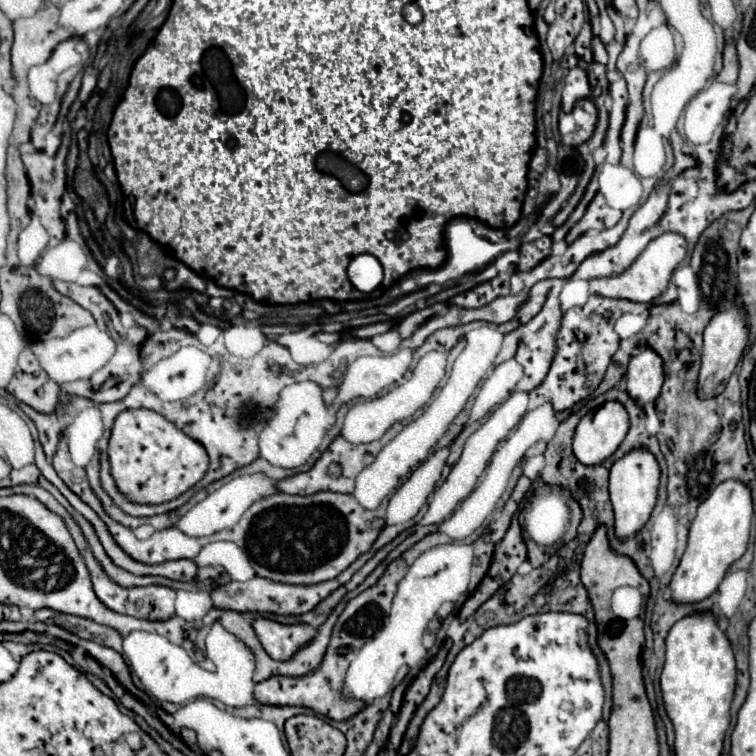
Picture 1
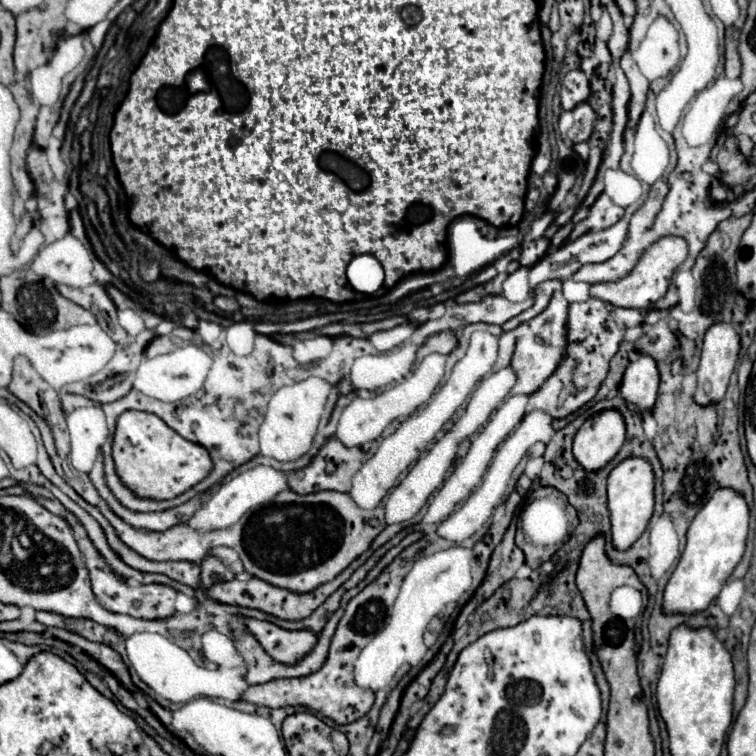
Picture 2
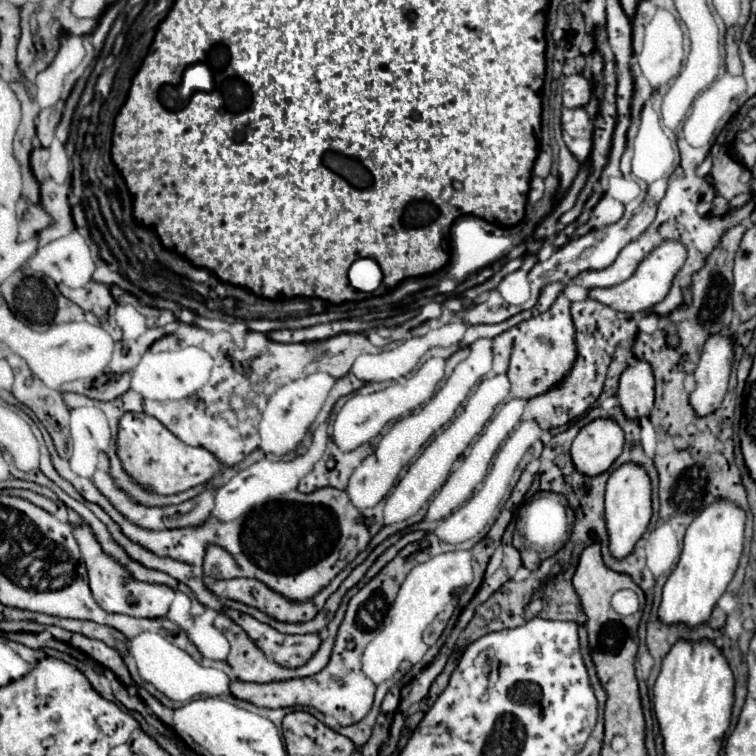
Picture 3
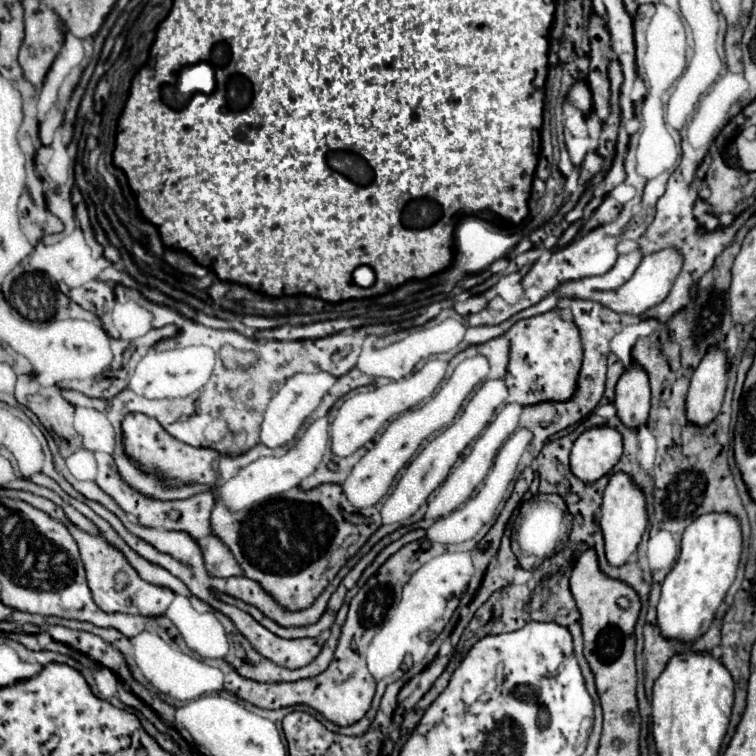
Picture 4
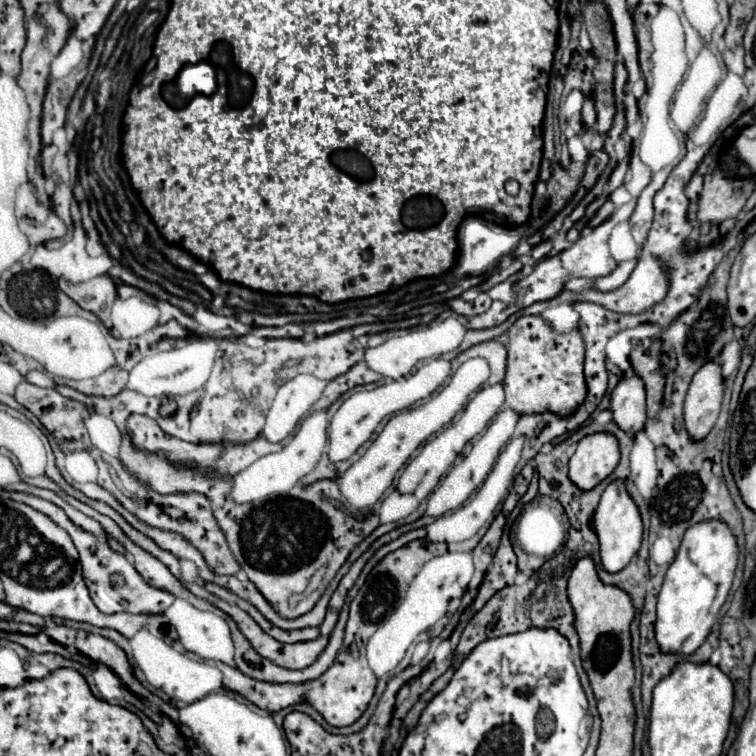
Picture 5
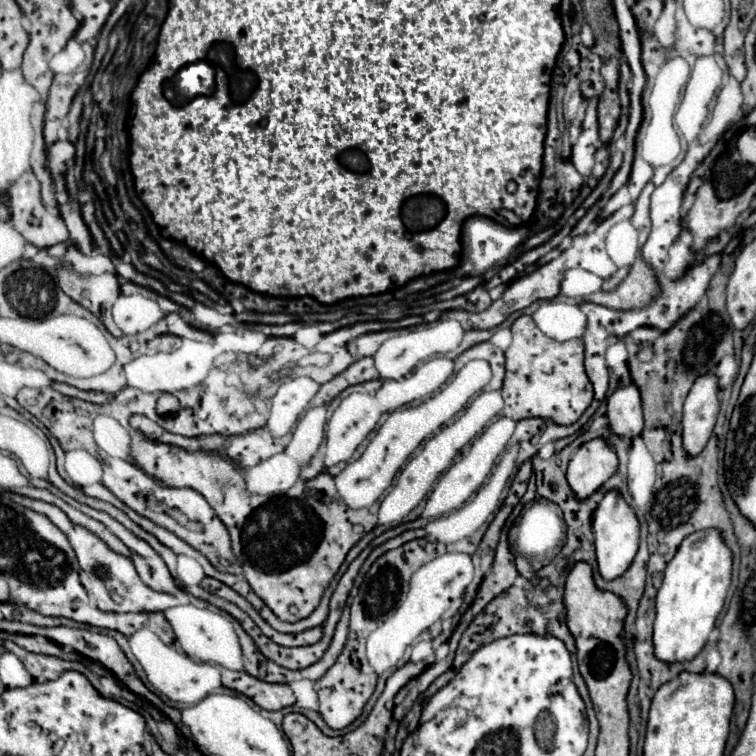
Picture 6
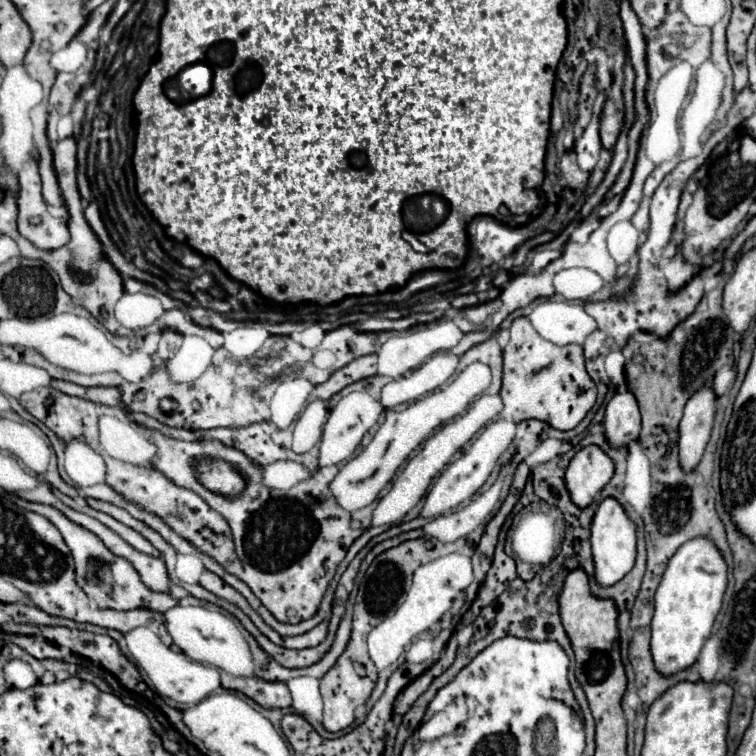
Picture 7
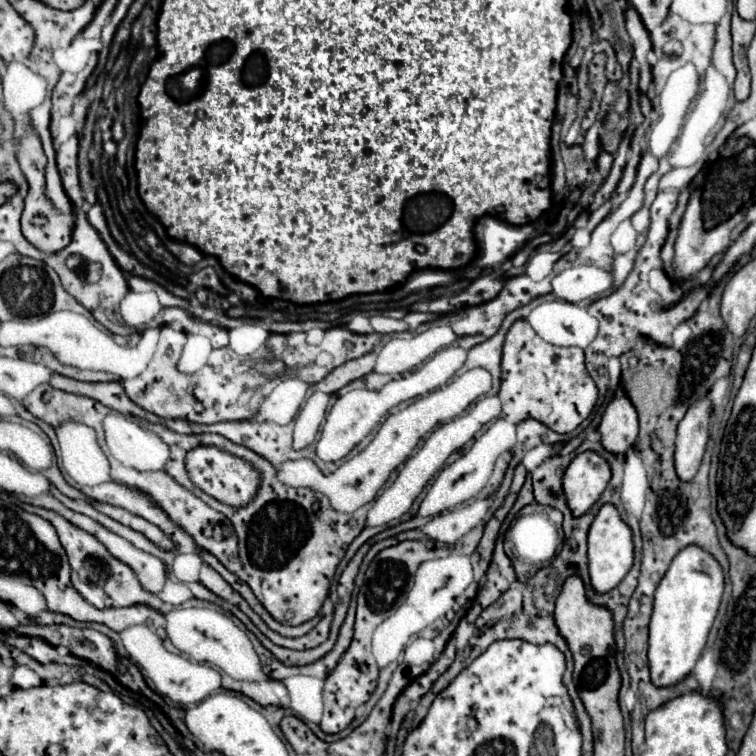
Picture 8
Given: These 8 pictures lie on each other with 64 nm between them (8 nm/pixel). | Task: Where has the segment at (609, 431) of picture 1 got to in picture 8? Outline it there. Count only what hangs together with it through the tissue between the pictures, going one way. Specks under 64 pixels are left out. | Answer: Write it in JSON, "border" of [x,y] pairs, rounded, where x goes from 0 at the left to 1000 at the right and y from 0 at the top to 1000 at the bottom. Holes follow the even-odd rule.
{"border":[[[788,598],[765,601],[751,622],[746,624],[746,656],[749,667],[757,675],[757,683],[775,680],[783,667],[796,656],[807,635],[807,619],[799,614],[799,606]]]}

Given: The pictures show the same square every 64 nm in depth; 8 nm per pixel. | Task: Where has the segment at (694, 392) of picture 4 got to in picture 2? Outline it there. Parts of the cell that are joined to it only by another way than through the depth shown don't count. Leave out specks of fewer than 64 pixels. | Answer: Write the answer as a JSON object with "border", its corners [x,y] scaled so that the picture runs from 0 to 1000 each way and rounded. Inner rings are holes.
{"border":[[[971,426],[944,429],[934,439],[931,458],[929,458],[929,471],[926,471],[926,484],[921,489],[921,497],[923,497],[923,513],[921,513],[921,521],[918,521],[921,534],[942,537],[942,534],[947,534],[958,526],[966,495],[968,495],[968,489],[974,484],[974,476],[976,476],[976,466],[979,466],[979,444],[974,439]]]}

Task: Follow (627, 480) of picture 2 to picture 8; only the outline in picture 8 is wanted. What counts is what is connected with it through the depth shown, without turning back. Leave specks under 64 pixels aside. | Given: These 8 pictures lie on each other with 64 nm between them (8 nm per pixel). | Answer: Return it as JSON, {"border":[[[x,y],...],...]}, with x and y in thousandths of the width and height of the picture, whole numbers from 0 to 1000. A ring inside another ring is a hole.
{"border":[[[802,667],[788,680],[780,704],[778,704],[778,759],[780,772],[791,786],[802,786],[810,778],[815,778],[823,765],[831,759],[839,743],[839,720],[836,720],[836,704],[828,696],[828,690],[820,685],[817,675],[810,667]]]}

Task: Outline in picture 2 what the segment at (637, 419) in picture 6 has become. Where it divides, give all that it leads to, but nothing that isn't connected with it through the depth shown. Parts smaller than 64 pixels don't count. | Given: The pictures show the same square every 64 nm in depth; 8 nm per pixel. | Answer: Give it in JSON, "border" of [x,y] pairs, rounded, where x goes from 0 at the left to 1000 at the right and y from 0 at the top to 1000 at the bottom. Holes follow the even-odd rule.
{"border":[[[847,471],[847,476],[833,479],[820,508],[820,524],[825,526],[831,542],[860,542],[868,532],[870,505],[873,497],[868,492],[868,479],[860,471]]]}

